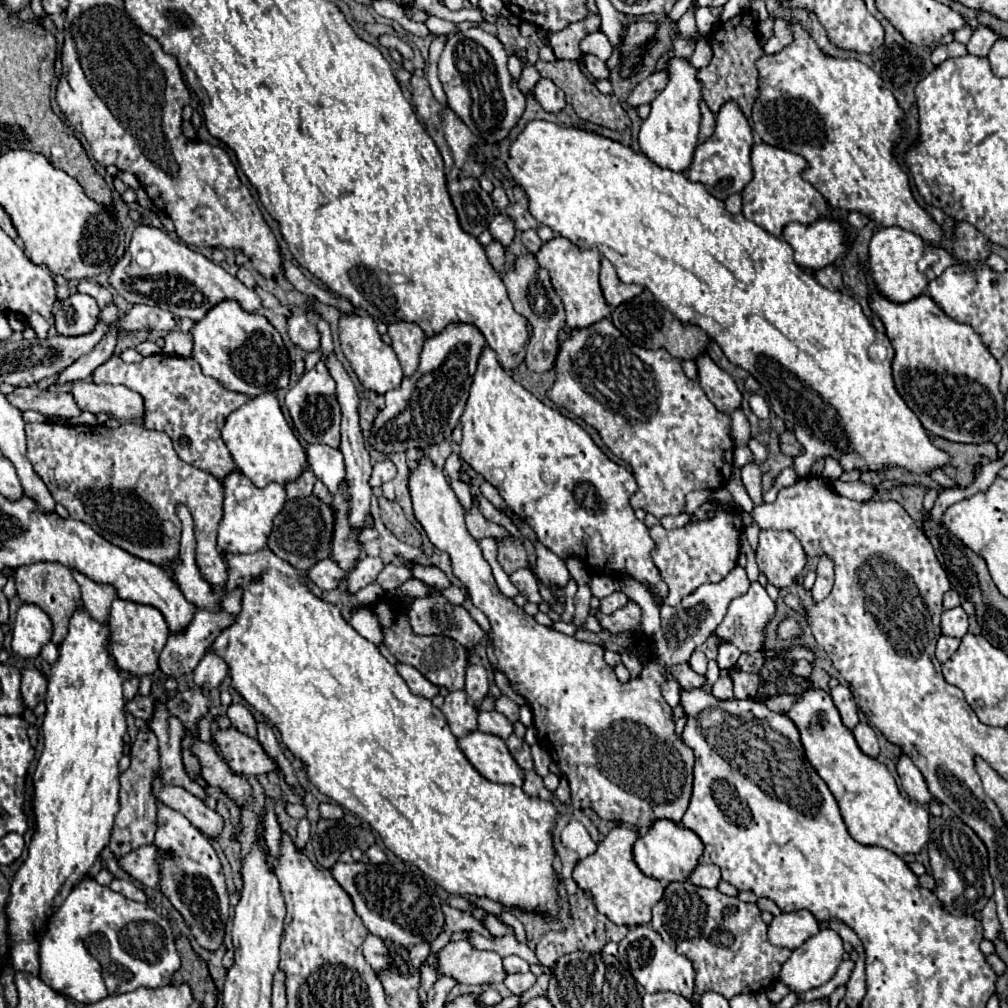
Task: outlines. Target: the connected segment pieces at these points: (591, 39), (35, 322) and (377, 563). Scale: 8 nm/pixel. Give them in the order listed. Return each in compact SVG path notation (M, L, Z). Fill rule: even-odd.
M596 30L596 32L584 36L584 40L580 42L580 50L582 52L592 52L600 60L608 60L610 54L612 54L612 44L602 30Z
M32 312L32 314L30 314L30 318L28 318L28 322L30 322L30 326L36 330L38 338L44 338L44 336L48 334L50 322L48 322L44 316L40 316L38 312Z
M370 556L362 558L348 576L348 594L356 594L360 588L372 584L382 568L384 562L380 558L370 558Z

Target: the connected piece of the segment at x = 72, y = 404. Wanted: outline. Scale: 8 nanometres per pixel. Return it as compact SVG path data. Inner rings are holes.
M14 388L14 392L10 392L6 396L6 400L16 406L18 410L36 410L44 416L64 416L64 418L72 418L72 416L80 416L80 408L74 400L74 396L64 390L52 394L50 390L36 390L36 388Z

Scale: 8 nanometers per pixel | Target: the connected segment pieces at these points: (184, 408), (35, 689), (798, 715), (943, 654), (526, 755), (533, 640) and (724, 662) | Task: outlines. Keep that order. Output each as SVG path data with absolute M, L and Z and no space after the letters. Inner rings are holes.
M154 354L142 358L142 362L138 364L126 364L118 356L112 356L108 362L92 372L92 382L122 384L134 392L140 392L146 400L144 426L148 430L168 434L180 460L206 470L216 478L226 476L234 470L234 460L220 438L220 428L228 412L240 408L240 404L244 404L248 396L226 390L216 378L204 376L194 358Z
M24 670L22 672L22 698L28 708L34 708L44 700L46 692L46 678L42 676L40 670Z
M808 688L802 694L796 694L796 698L796 704L786 712L786 716L800 732L800 742L808 762L834 794L850 836L860 844L876 844L898 856L904 852L918 854L930 838L928 810L900 794L896 780L882 762L860 752L854 734L844 728L828 692Z
M940 636L940 638L938 638L938 644L936 644L936 658L938 658L940 662L946 662L946 660L956 652L958 646L960 646L960 640L958 640L958 638Z
M512 734L512 736L506 740L506 746L508 746L508 750L512 752L514 760L518 762L518 766L520 766L522 770L532 770L530 746L528 746L524 740L520 740L520 738L516 738L516 736Z
M420 458L416 462L416 470L410 470L408 476L408 490L416 520L422 524L430 542L438 550L448 552L452 570L466 586L472 604L488 616L494 632L494 654L498 666L510 680L510 686L528 700L540 746L552 756L552 760L560 766L570 782L572 806L592 808L604 820L626 822L638 828L648 826L658 818L668 818L678 824L688 808L692 794L694 754L674 734L672 712L660 692L660 684L666 680L666 668L656 662L648 662L638 680L632 678L630 682L622 684L616 678L614 670L604 662L602 646L580 642L574 636L566 636L548 626L540 626L510 598L502 596L494 582L492 568L482 556L480 544L466 530L464 508L460 506L442 468L438 468L432 460Z
M724 642L722 646L720 646L720 650L718 650L718 664L720 664L720 668L732 668L734 664L736 664L736 660L740 658L740 650L734 646L734 644L730 644L730 642Z

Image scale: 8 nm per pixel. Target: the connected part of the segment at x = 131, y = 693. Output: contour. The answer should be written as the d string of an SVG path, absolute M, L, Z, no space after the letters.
M130 676L123 683L123 695L126 701L132 700L138 694L139 678Z

